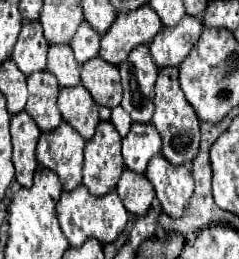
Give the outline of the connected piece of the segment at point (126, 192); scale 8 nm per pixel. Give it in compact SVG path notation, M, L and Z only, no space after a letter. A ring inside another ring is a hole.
M124 169L120 181L118 181L118 187L116 187L116 193L118 197L122 199L124 207L132 213L132 215L146 215L152 207L152 201L156 197L154 193L154 187L150 185L150 181L140 175L140 173L134 173L130 169Z

